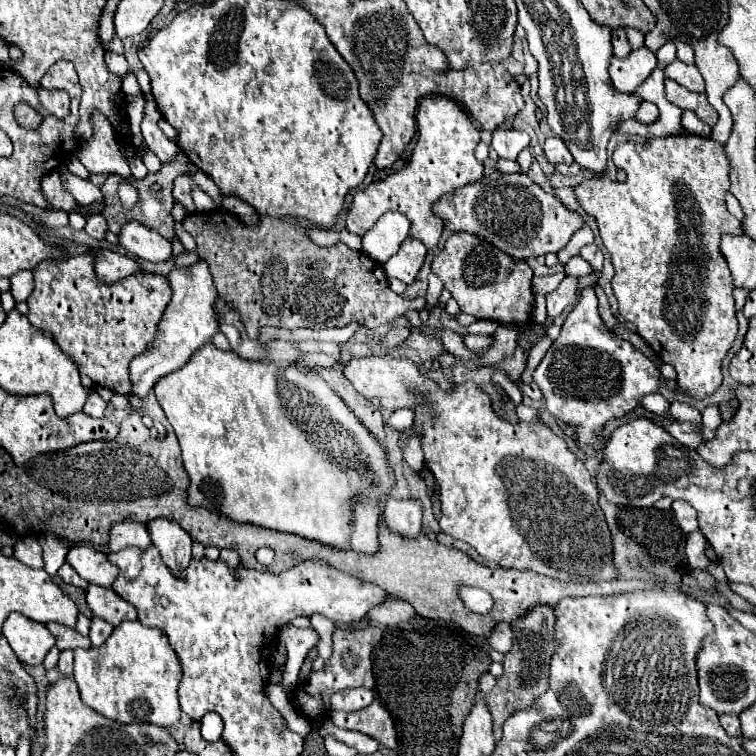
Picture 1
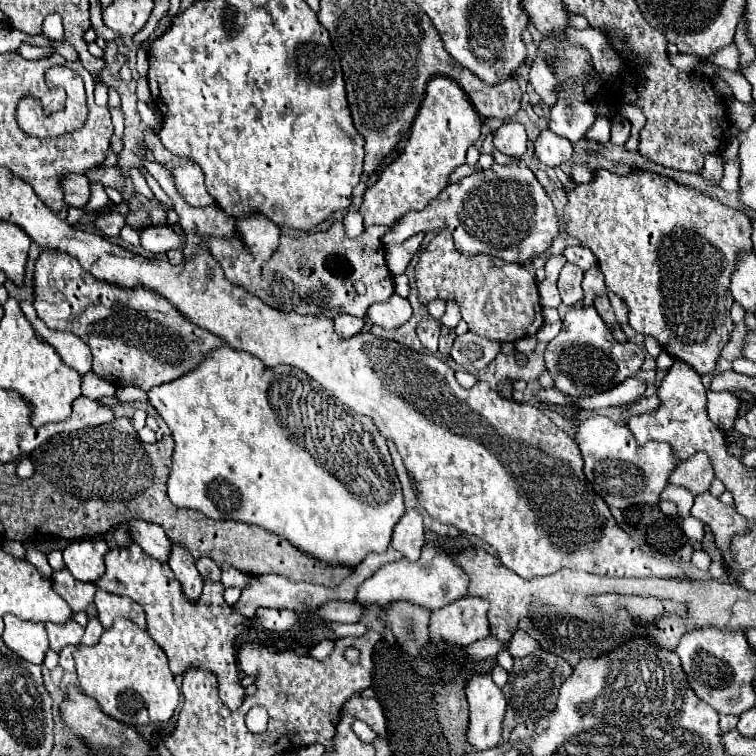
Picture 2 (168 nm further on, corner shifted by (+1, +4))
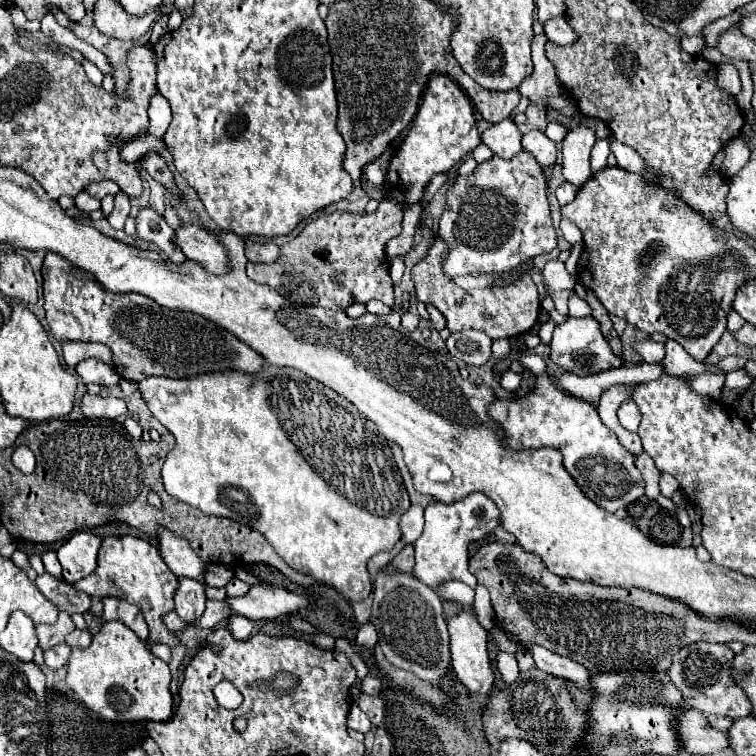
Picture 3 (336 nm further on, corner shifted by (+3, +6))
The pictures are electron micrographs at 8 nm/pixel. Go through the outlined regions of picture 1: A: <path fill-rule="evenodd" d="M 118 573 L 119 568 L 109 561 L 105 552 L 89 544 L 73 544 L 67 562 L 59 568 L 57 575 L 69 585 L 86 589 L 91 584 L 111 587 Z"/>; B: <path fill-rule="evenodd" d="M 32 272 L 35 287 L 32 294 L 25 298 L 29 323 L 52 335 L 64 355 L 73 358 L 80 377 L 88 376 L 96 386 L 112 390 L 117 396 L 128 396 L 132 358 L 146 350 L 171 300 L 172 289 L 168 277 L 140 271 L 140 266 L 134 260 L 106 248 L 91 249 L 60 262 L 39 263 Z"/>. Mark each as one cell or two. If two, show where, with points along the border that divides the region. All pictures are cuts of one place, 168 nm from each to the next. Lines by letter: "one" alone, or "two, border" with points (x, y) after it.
A: two, border (66, 562), (78, 573), (89, 585)
B: two, border (95, 250), (93, 259), (94, 271), (102, 281), (114, 282), (135, 271), (140, 271)

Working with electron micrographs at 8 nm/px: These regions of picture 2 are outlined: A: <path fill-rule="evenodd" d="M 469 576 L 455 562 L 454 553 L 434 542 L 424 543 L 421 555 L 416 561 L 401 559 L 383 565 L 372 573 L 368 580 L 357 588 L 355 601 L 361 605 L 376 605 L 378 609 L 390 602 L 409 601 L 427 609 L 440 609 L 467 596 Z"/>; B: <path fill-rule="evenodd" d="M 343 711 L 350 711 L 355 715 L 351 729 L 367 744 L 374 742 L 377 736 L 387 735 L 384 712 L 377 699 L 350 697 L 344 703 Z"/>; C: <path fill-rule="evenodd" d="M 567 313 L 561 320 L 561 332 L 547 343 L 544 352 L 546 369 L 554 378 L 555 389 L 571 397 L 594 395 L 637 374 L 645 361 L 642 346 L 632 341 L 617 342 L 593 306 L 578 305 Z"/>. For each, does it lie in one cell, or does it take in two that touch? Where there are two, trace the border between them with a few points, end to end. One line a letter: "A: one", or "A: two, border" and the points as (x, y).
A: one
B: two, border (355, 719), (361, 719), (377, 735)
C: one

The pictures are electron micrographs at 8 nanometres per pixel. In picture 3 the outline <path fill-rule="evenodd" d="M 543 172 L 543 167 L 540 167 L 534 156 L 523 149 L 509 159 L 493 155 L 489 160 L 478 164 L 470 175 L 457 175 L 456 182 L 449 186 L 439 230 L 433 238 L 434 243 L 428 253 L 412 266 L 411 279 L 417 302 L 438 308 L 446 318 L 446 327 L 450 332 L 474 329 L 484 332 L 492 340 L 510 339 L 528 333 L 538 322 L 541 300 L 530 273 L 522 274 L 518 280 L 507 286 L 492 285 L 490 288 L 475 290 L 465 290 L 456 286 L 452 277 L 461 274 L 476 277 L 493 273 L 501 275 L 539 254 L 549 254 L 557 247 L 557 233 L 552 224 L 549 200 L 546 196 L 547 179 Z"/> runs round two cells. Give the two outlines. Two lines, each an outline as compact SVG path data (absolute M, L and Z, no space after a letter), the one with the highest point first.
M521 150L513 158L505 159L493 155L478 164L468 176L457 175L456 182L446 192L446 204L439 221L437 236L448 244L449 252L443 270L450 277L459 275L501 275L522 265L535 256L549 254L557 247L557 233L552 224L549 200L546 196L547 179L543 167L527 150Z
M435 235L432 247L423 258L412 266L412 282L417 302L432 305L446 318L446 327L450 332L460 332L464 329L474 329L484 332L492 340L497 338L516 337L524 335L538 322L540 303L537 286L530 273L522 274L518 280L507 286L465 290L452 282L449 273L444 272L444 260L449 252L448 244L441 236Z

